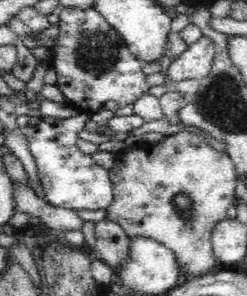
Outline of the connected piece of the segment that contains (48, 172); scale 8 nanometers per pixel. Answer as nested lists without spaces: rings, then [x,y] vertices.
[[[78,113],[68,119],[58,119],[56,117],[41,117],[40,123],[34,126],[24,126],[21,128],[29,141],[29,150],[32,154],[34,165],[37,169],[37,177],[40,178],[41,191],[45,194],[49,205],[77,209],[106,209],[113,200],[113,183],[109,178],[108,170],[98,165],[93,159],[93,155],[82,153],[78,146],[78,133],[84,129],[86,122],[91,119],[87,113]]]

